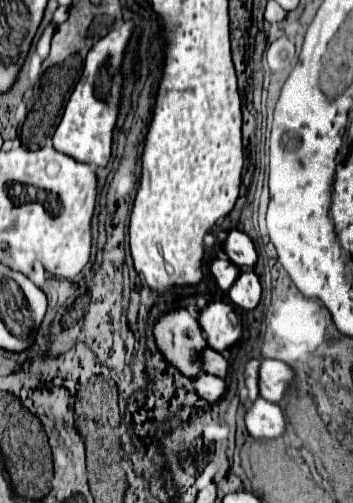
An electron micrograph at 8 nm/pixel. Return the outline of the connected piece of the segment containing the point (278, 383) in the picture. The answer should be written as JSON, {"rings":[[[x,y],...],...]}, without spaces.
{"rings":[[[264,359],[260,365],[260,397],[270,403],[282,403],[288,389],[296,381],[296,373],[290,365],[278,359]]]}

